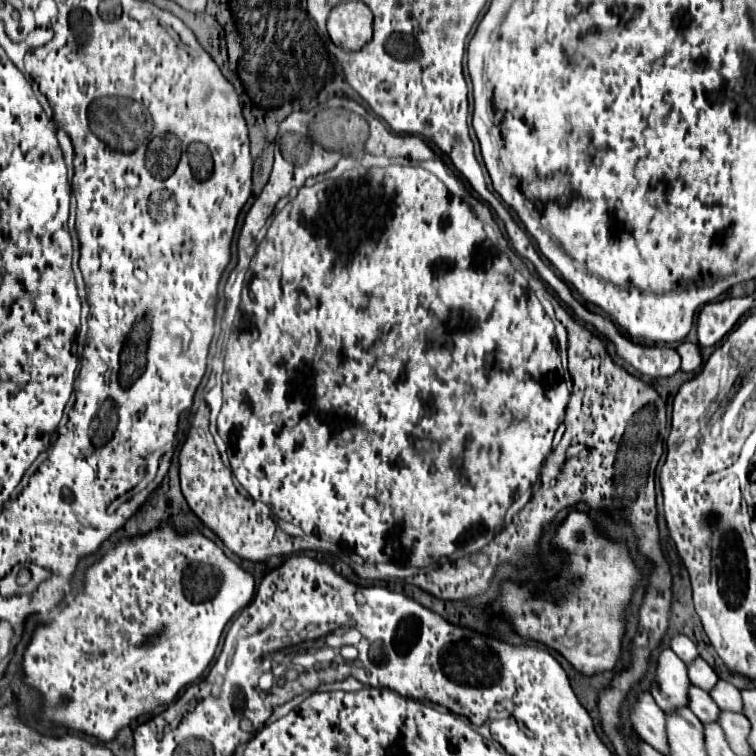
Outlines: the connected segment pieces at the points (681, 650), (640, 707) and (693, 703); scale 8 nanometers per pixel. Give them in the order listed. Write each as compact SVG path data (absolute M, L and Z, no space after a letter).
M677 633L677 635L673 635L671 637L671 649L679 655L679 659L683 659L685 663L687 661L691 661L693 657L697 657L699 653L697 653L697 647L695 647L695 643L689 639L689 637L685 637L685 635L681 635L681 633Z
M641 693L629 711L633 731L657 751L665 755L665 713L657 707L649 693Z
M689 685L689 703L687 707L699 717L699 721L717 721L717 705L715 701L709 697L707 691L695 687L695 685Z

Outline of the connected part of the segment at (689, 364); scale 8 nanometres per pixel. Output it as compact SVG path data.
M683 341L679 347L677 347L677 353L681 355L681 371L687 371L687 373L693 373L701 367L701 353L699 353L699 347L689 343L689 341Z

